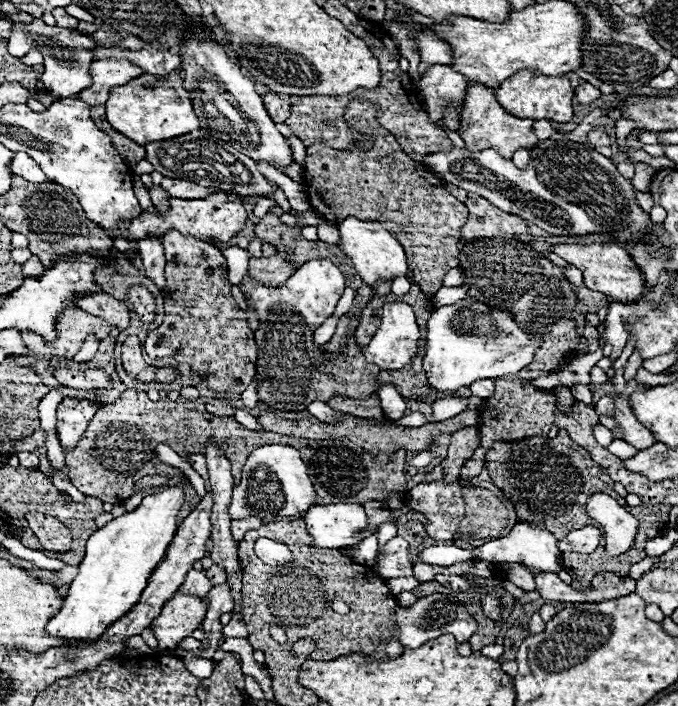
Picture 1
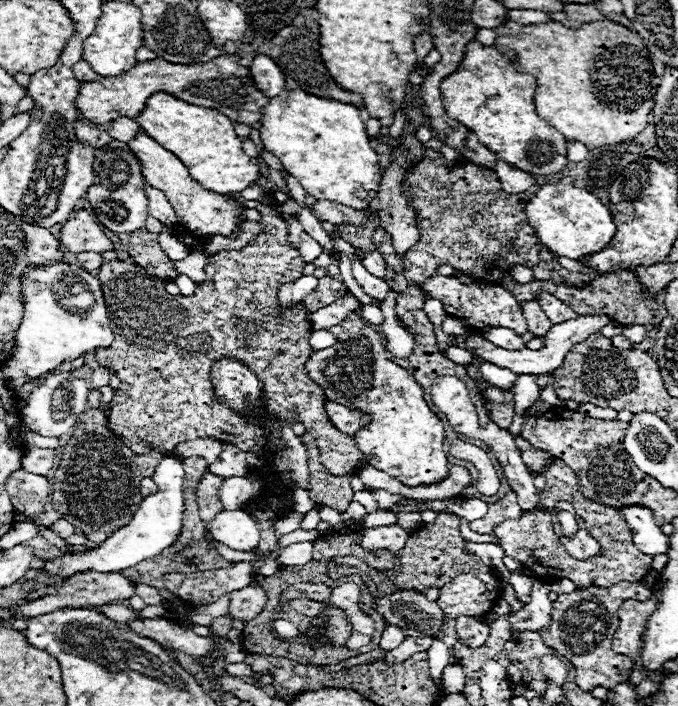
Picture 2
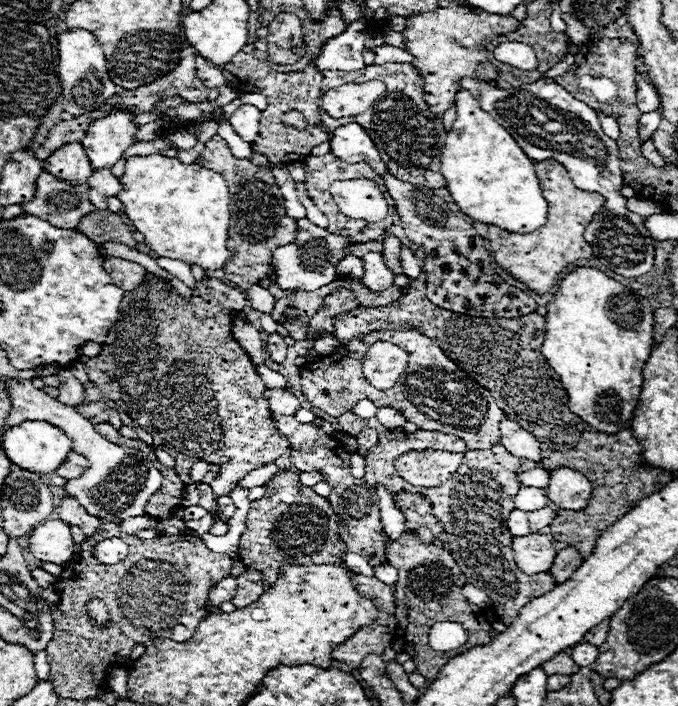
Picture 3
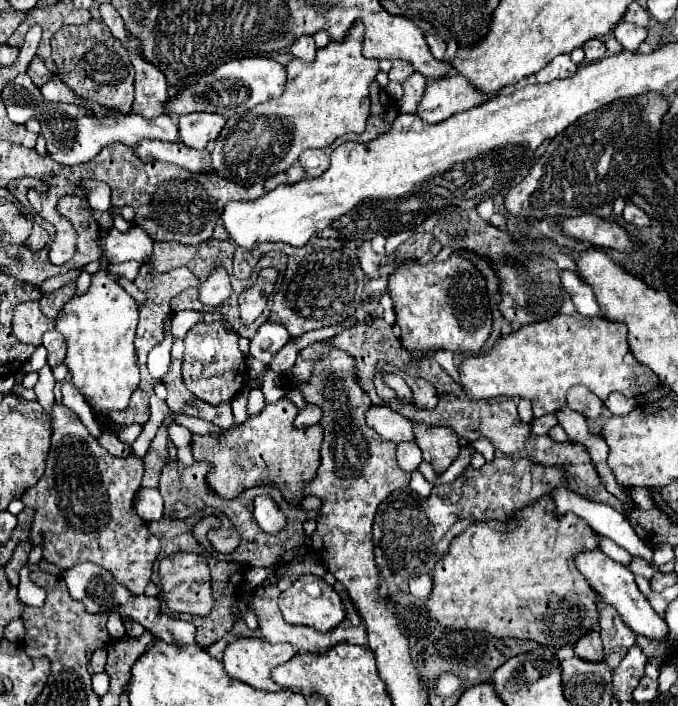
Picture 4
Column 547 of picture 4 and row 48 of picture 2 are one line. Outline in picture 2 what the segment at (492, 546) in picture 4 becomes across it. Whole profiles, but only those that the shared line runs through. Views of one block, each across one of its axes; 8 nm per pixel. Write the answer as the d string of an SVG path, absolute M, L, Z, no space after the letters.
M554 20L528 26L506 22L494 32L496 50L504 54L518 70L528 72L536 78L536 112L554 128L558 128L566 140L580 140L588 148L598 148L604 144L632 140L646 128L656 94L656 74L650 62L650 52L636 32L612 20L588 22L578 28L566 28L564 24Z

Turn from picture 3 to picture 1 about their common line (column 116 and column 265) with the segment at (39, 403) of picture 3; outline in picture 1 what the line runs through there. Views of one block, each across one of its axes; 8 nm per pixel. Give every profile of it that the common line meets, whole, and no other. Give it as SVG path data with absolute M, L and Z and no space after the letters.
M266 444L250 452L242 468L242 482L232 492L230 516L232 520L256 516L260 520L272 518L304 518L306 510L316 504L316 492L308 478L306 464L300 452L284 444Z

